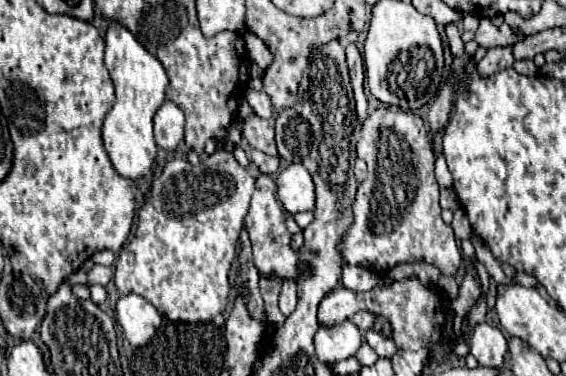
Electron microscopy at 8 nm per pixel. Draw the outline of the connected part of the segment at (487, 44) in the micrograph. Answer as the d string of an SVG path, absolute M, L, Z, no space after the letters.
M480 18L480 26L476 30L476 42L482 48L492 48L492 46L512 46L516 42L522 42L526 36L516 34L508 24L494 26L488 18Z

